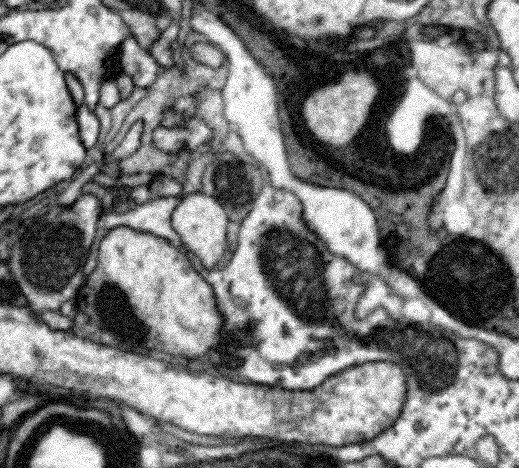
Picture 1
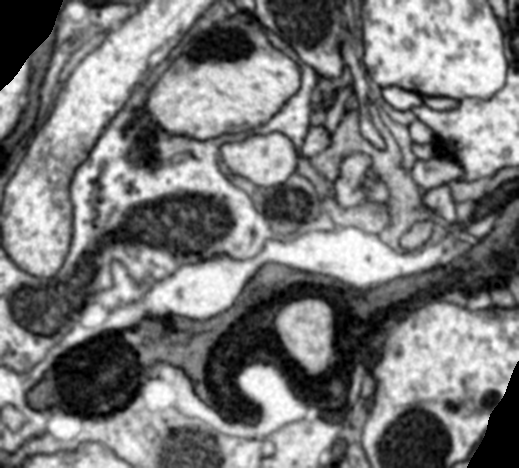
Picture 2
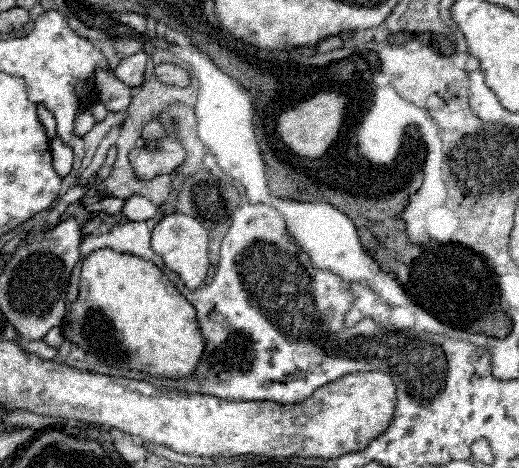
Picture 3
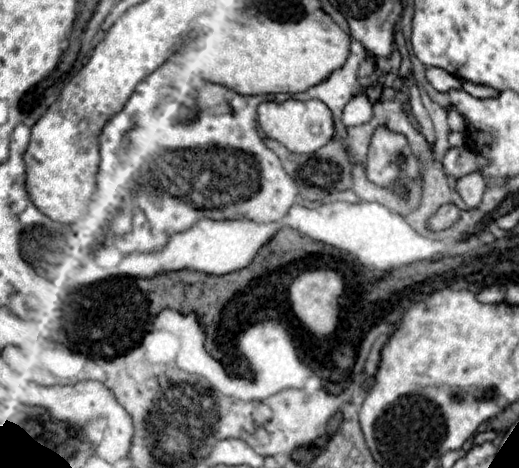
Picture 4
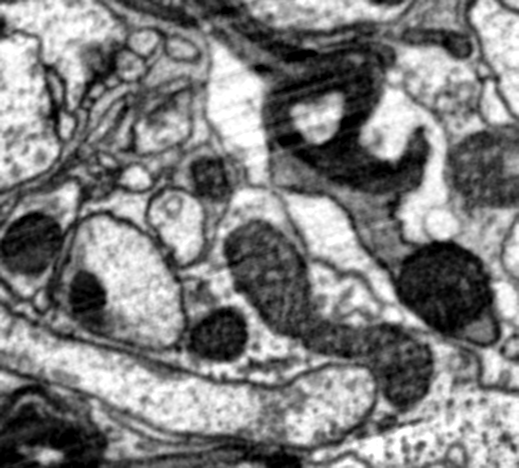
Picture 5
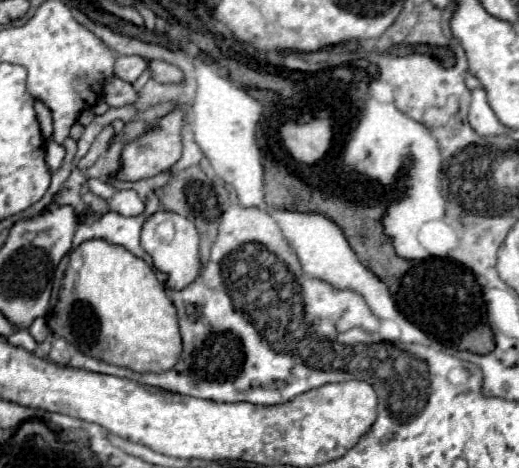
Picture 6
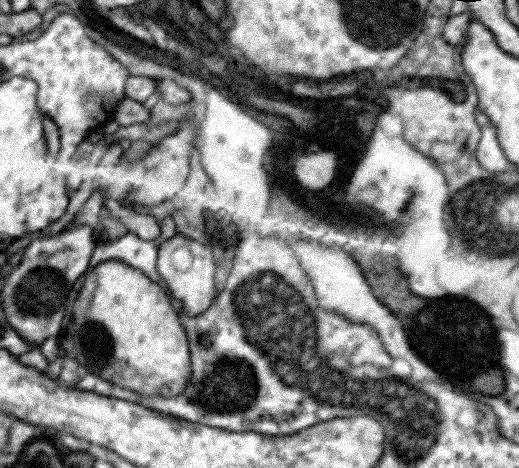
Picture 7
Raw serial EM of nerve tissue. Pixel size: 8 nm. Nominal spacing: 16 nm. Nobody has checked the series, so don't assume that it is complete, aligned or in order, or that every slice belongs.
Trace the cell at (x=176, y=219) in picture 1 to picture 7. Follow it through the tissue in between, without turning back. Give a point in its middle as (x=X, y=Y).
(x=187, y=268)

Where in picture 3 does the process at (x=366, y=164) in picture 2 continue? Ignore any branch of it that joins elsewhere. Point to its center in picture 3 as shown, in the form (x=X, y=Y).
(x=169, y=155)

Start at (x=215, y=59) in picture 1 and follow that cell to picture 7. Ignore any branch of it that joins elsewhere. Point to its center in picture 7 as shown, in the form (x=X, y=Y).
(x=174, y=95)

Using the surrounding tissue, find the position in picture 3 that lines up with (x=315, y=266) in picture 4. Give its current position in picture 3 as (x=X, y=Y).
(x=286, y=147)

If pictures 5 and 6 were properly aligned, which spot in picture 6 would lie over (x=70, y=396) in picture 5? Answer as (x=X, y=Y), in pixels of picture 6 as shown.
(x=72, y=425)

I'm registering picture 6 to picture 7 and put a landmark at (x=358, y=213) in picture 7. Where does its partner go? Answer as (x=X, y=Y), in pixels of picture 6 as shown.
(x=354, y=182)

